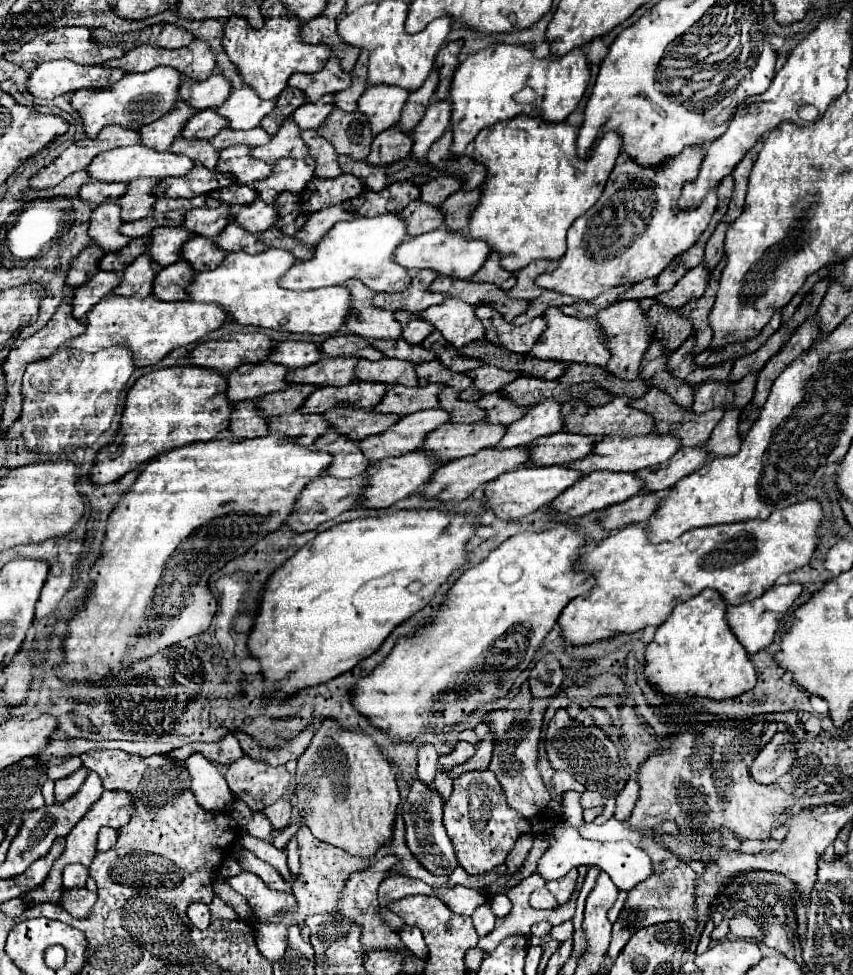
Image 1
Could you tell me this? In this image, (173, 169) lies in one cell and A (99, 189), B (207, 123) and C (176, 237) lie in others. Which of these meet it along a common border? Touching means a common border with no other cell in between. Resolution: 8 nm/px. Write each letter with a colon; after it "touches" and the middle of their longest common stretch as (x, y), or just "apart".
A: touches (110, 181)
B: apart
C: apart

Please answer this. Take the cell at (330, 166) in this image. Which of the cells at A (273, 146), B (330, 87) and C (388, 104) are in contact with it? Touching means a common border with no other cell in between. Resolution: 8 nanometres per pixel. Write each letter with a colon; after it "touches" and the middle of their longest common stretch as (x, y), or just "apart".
A: touches (305, 143)
B: apart
C: apart

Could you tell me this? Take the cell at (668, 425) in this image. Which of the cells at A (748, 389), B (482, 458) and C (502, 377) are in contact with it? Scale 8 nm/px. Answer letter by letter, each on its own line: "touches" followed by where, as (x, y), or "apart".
A: touches (707, 410)
B: apart
C: apart

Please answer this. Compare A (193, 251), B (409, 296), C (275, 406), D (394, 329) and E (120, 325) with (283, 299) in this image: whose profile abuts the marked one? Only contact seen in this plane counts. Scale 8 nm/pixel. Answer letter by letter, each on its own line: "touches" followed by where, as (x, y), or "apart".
A: touches (215, 268)
B: apart
C: apart
D: touches (351, 303)
E: touches (215, 303)

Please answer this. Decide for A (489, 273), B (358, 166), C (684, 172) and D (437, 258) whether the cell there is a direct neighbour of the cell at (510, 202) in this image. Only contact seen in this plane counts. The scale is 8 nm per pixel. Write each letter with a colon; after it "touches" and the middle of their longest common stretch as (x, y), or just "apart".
A: touches (501, 262)
B: apart
C: touches (591, 206)
D: touches (479, 239)

